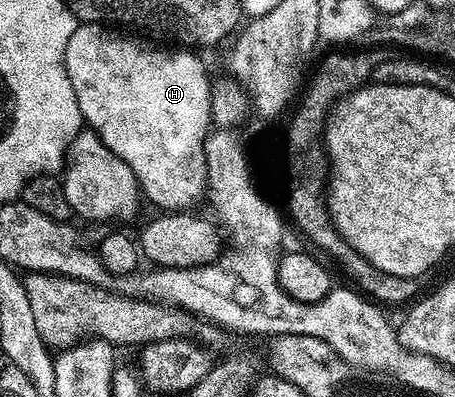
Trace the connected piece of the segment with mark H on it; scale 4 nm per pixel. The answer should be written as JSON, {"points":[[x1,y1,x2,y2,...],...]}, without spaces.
{"points":[[86,22,84,24,79,24,75,28,75,32,71,32,71,40,67,40,67,52,65,53,65,67,67,68,67,76,71,80,71,88,75,88,75,100,79,100,79,108,81,109,81,117,83,119,84,125,88,127,88,129,93,130,98,136,103,140,103,144,107,144,107,148,111,148,111,152,115,152,115,156,119,156,119,160,123,160,123,164,127,164,127,168,131,168,131,172,135,172,135,176,137,177,137,185,139,187,140,193,142,195,145,194,150,198,151,201,154,202,155,205,161,206,157,208,162,208,167,212,181,212,186,208,192,207,189,206,193,201,196,200,197,197,200,196,201,190,206,189,207,183,205,181,205,140,209,137,211,133,211,121,210,118,212,116,211,112,211,98,212,92,210,90,211,87,211,77,209,78,209,74,205,71,205,66,200,62,199,59,196,58,194,51,189,48,173,48,177,50,164,50,161,46,144,46,141,42,136,42,133,38,124,38,124,33,118,32,116,29,110,28,105,24,98,24,96,22]]}

